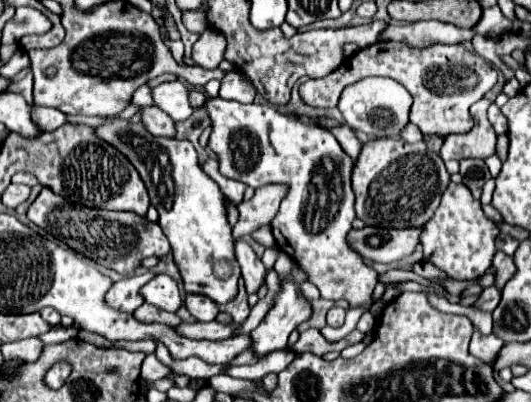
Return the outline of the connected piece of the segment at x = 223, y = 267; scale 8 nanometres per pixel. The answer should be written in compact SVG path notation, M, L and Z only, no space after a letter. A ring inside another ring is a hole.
M114 119L112 123L102 123L100 127L94 127L94 133L98 139L102 139L102 141L110 143L114 149L118 149L140 173L140 179L144 181L144 185L148 189L150 203L156 207L156 211L160 215L158 223L174 251L174 259L180 267L186 293L206 295L218 305L228 303L238 293L238 277L240 277L240 267L234 257L234 241L230 235L232 227L228 223L224 195L222 195L220 187L202 171L192 143L188 139L154 137L150 131L146 131L142 121L132 123L130 119Z

